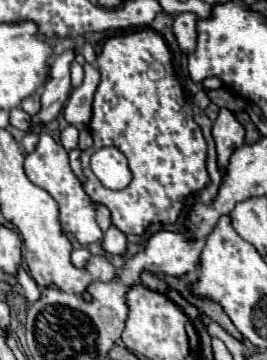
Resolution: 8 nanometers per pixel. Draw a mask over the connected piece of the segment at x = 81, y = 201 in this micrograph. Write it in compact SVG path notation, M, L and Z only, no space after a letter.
M40 134L40 142L38 142L36 150L26 154L24 172L32 184L44 188L60 204L60 224L62 224L64 232L74 234L80 244L92 244L104 236L94 220L94 204L88 198L88 194L84 192L82 184L76 180L76 176L68 164L68 152L62 148L62 144L56 144L52 136Z

